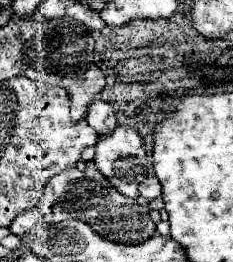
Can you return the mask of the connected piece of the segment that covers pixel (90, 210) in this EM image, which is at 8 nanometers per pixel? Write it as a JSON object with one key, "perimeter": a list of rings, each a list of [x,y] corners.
{"perimeter":[[[88,165],[86,169],[68,169],[54,175],[46,185],[38,207],[42,209],[44,223],[48,223],[48,219],[58,223],[78,217],[80,221],[86,221],[98,235],[124,245],[144,243],[156,233],[156,223],[150,219],[148,207],[142,207],[134,199],[124,197],[94,165]]]}

